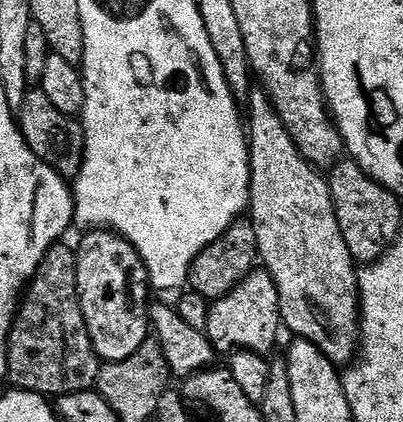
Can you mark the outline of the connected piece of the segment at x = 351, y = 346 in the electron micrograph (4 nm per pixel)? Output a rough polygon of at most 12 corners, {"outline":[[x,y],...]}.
{"outline":[[247,96],[248,218],[281,322],[329,360],[361,341],[329,180]]}

